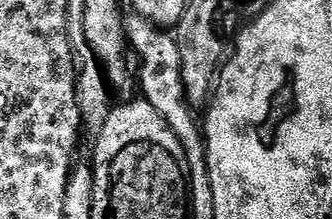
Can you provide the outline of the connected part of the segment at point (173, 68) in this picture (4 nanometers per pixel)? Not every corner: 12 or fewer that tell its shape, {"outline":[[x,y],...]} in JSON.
{"outline":[[126,18],[140,94],[183,142],[206,154],[173,33]]}

